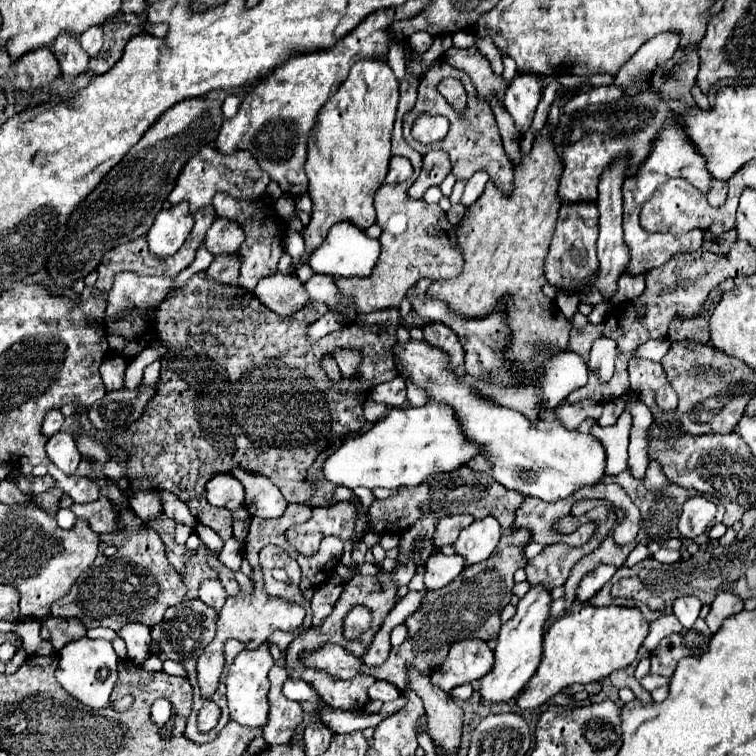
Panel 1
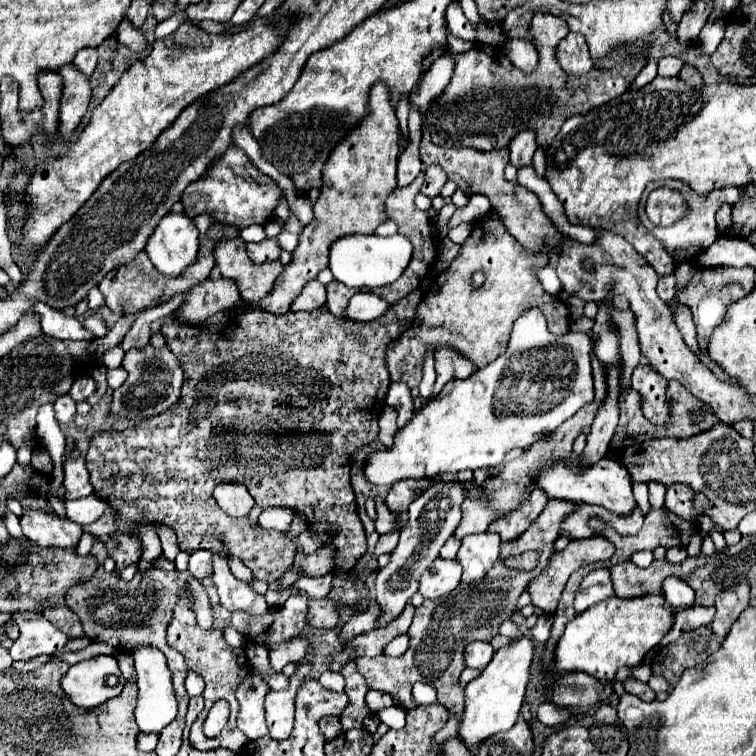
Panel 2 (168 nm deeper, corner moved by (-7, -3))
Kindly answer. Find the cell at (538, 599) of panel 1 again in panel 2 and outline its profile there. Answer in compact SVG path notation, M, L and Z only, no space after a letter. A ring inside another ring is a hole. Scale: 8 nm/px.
M519 637L513 643L501 647L491 659L491 663L481 671L481 675L465 687L465 711L461 719L459 737L465 741L465 745L469 745L471 751L475 751L477 745L485 741L485 737L491 737L493 733L499 731L507 731L511 725L515 725L519 709L525 701L533 657L535 657L533 639Z

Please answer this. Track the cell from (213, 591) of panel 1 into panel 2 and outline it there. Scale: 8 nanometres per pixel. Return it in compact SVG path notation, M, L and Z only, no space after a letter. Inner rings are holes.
M225 625L221 631L223 631L225 641L227 641L231 647L243 647L243 645L245 645L245 639L243 639L231 625Z

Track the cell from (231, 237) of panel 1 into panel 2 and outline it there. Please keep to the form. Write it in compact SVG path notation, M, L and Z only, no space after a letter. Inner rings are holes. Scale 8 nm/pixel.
M241 237L217 241L213 255L221 275L233 279L239 285L241 297L249 303L259 303L267 297L275 285L275 277L283 271L279 259L266 264L251 263Z

